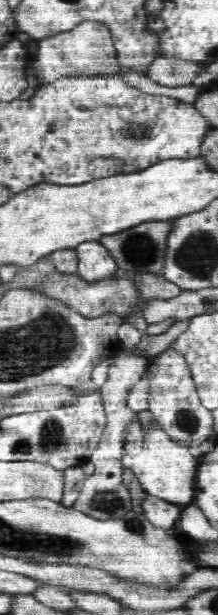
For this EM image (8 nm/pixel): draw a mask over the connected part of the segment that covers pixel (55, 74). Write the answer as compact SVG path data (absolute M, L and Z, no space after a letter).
M84 20L77 27L71 28L71 31L59 32L57 35L47 36L45 39L39 40L37 54L32 60L37 68L36 79L40 85L53 83L63 76L118 74L122 80L133 87L143 87L143 91L159 91L159 95L173 97L186 103L193 104L201 91L195 85L165 87L165 85L151 81L145 74L121 68L119 62L116 61L110 28L101 20Z

